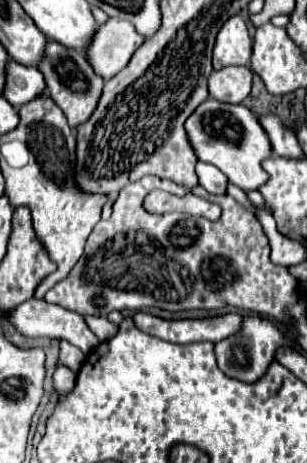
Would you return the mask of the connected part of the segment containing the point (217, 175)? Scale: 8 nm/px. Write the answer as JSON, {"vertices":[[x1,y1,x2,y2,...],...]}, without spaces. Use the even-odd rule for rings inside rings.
{"vertices":[[197,162,195,172,197,172,197,178,199,178,199,184,207,192,211,192,211,194,225,194,227,178,225,178,225,174,219,168,215,168,211,164,205,164,205,162]]}

